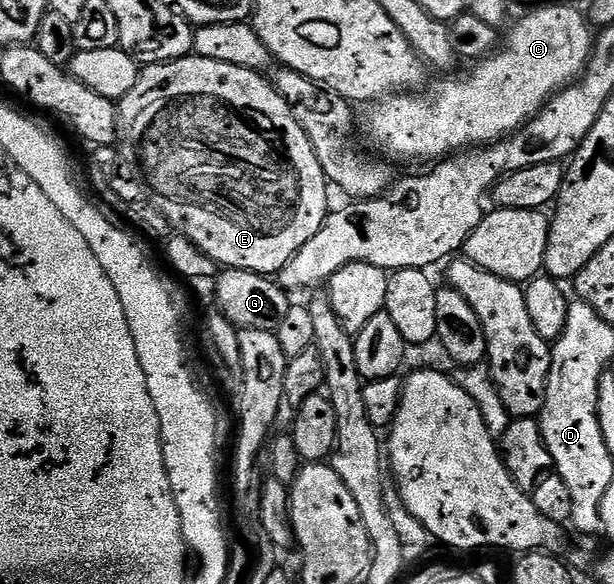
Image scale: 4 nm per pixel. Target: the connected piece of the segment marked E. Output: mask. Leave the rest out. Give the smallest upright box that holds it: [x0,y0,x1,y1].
[117,54,331,274]

